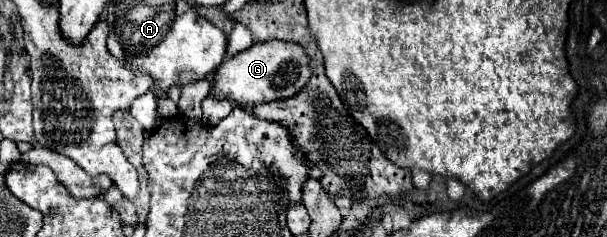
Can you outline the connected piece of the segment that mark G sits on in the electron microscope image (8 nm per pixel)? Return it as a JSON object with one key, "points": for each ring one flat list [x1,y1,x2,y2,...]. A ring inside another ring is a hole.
{"points":[[264,41,254,43,244,53,228,57,214,73,214,93,234,103,268,103,296,95,310,79,310,57,292,41]]}

